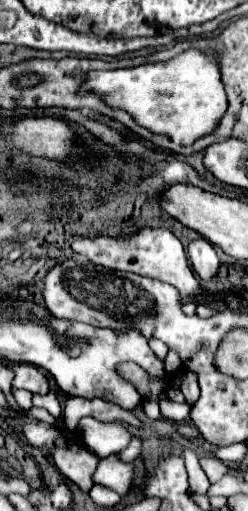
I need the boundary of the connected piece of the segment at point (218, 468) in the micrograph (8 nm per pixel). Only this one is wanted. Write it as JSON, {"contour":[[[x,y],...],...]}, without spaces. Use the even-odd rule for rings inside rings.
{"contour":[[[212,456],[200,458],[200,466],[202,466],[202,470],[206,472],[206,476],[208,476],[210,482],[218,482],[218,480],[228,472],[228,466],[224,466],[222,460],[212,458]]]}

